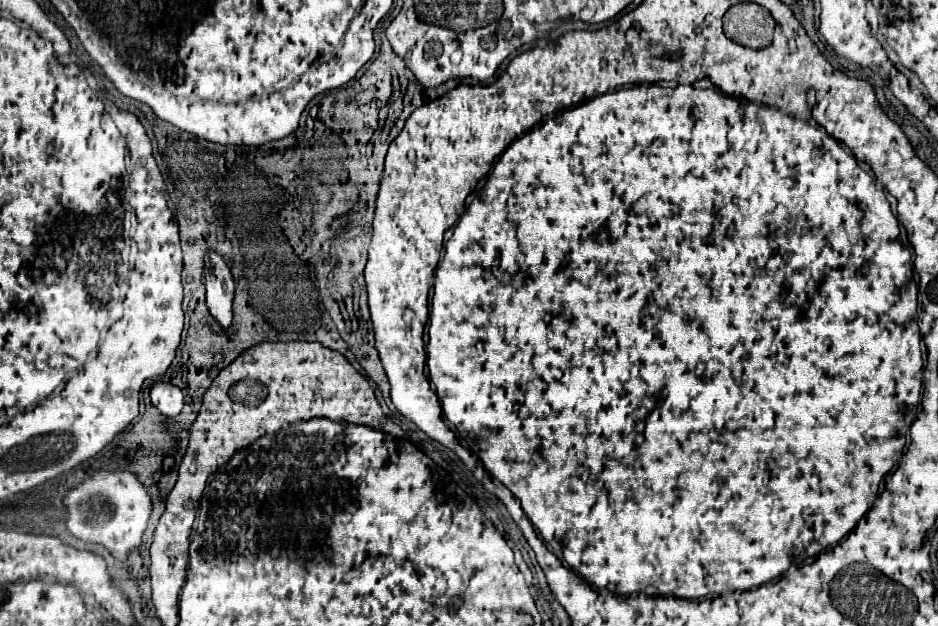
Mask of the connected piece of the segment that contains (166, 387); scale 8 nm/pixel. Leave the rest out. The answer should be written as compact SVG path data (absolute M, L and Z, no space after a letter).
M156 383L152 389L150 389L150 397L152 397L152 403L166 415L166 417L176 417L182 407L184 407L184 395L182 391L172 385L172 383Z

